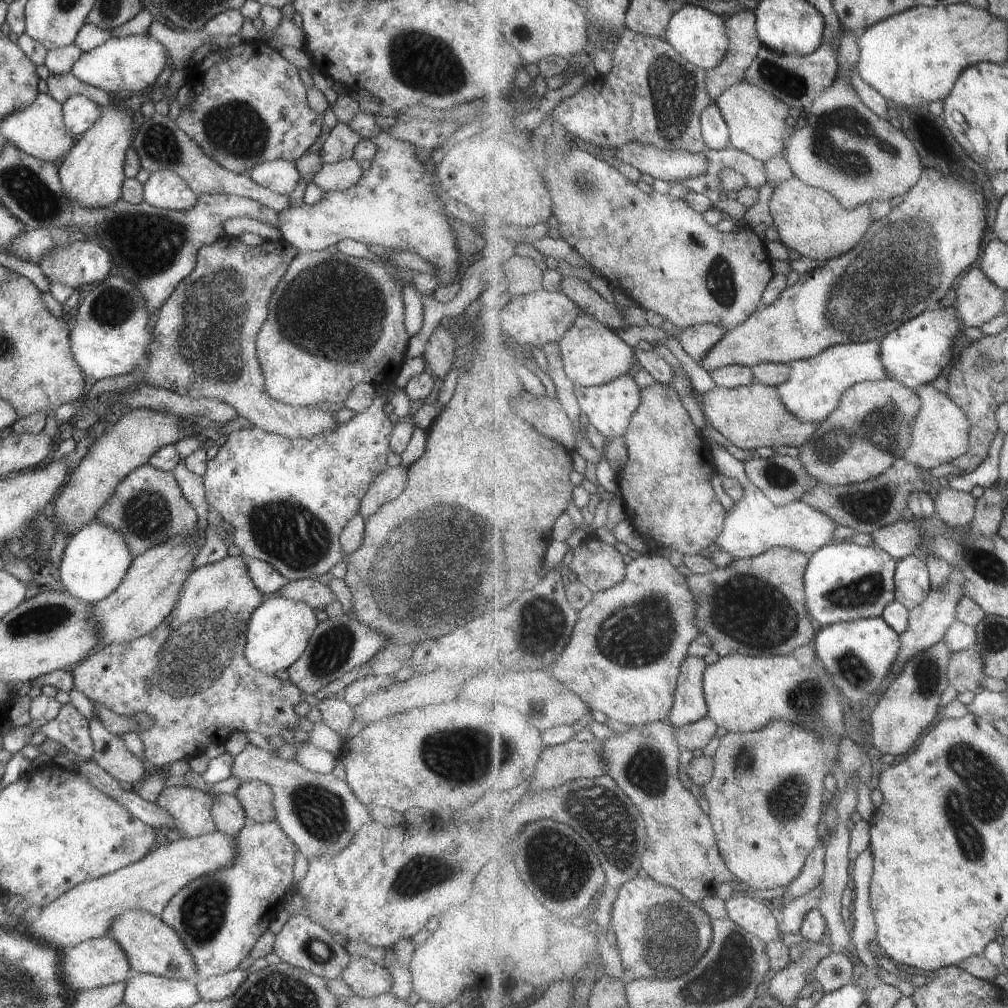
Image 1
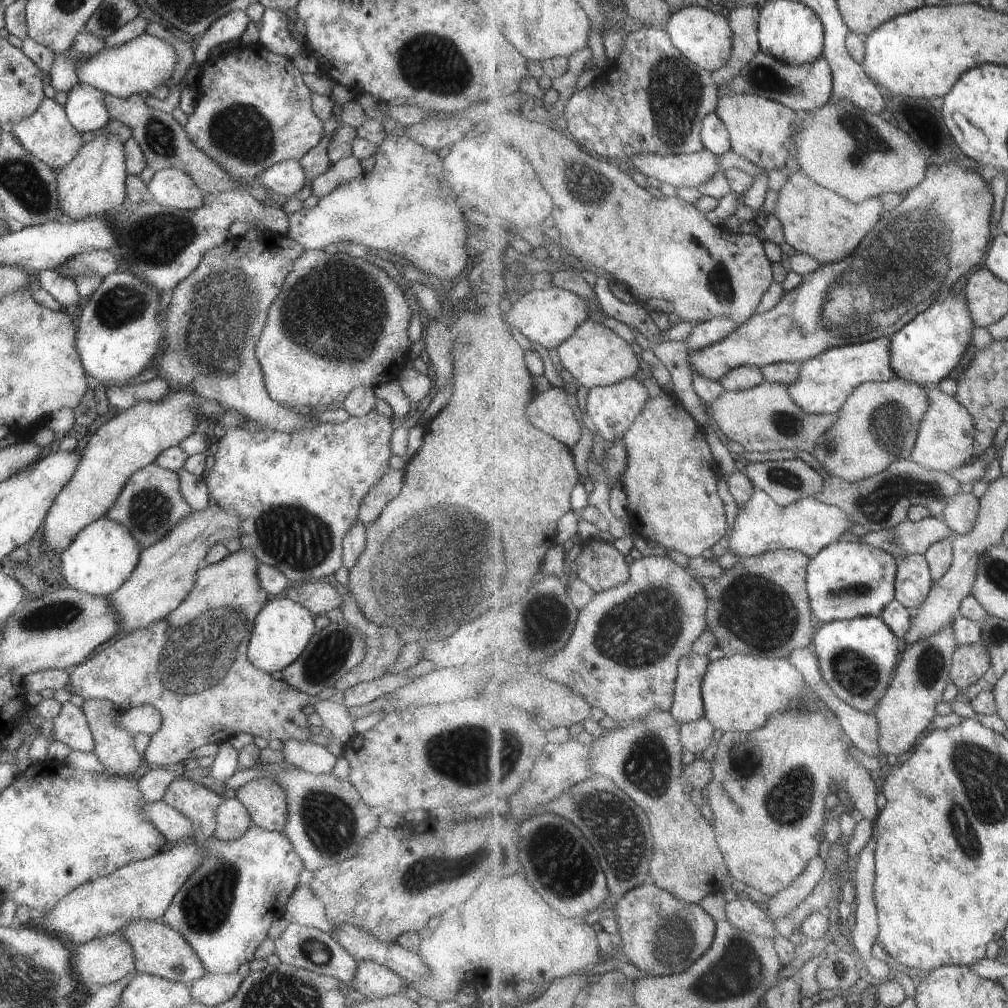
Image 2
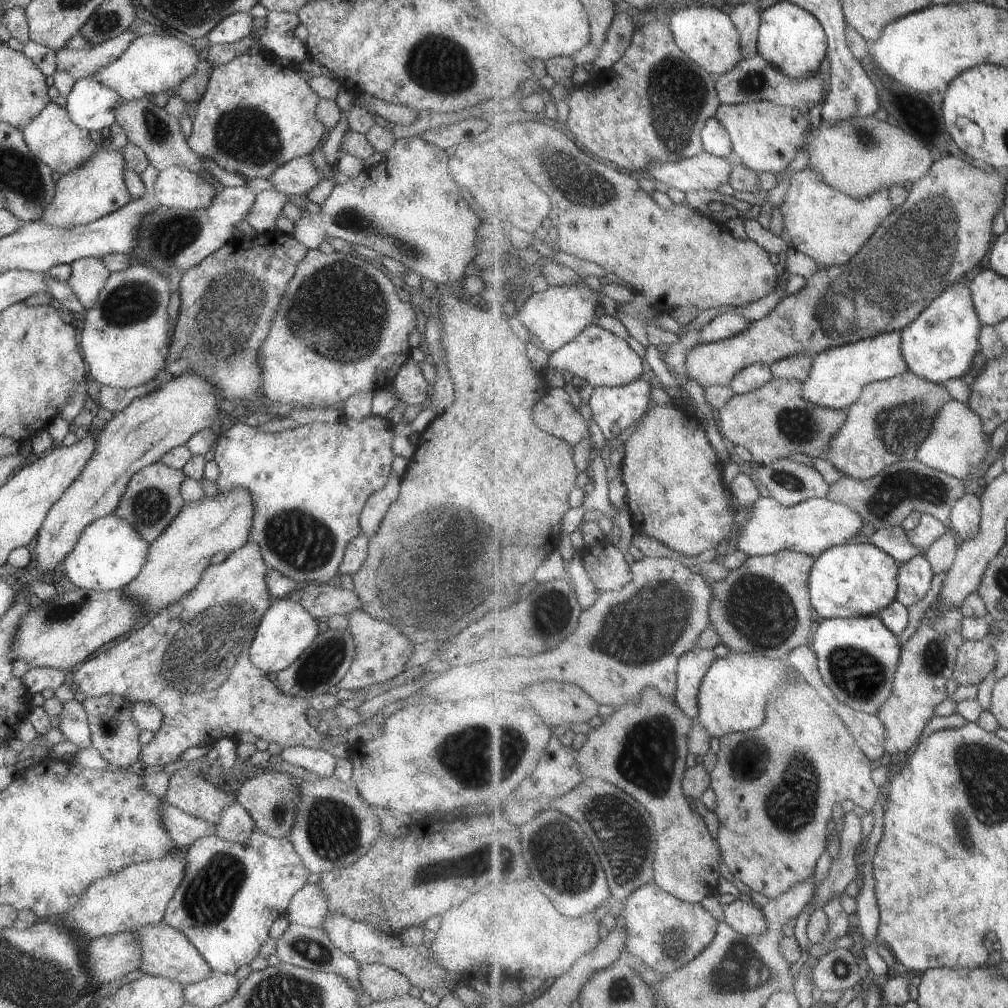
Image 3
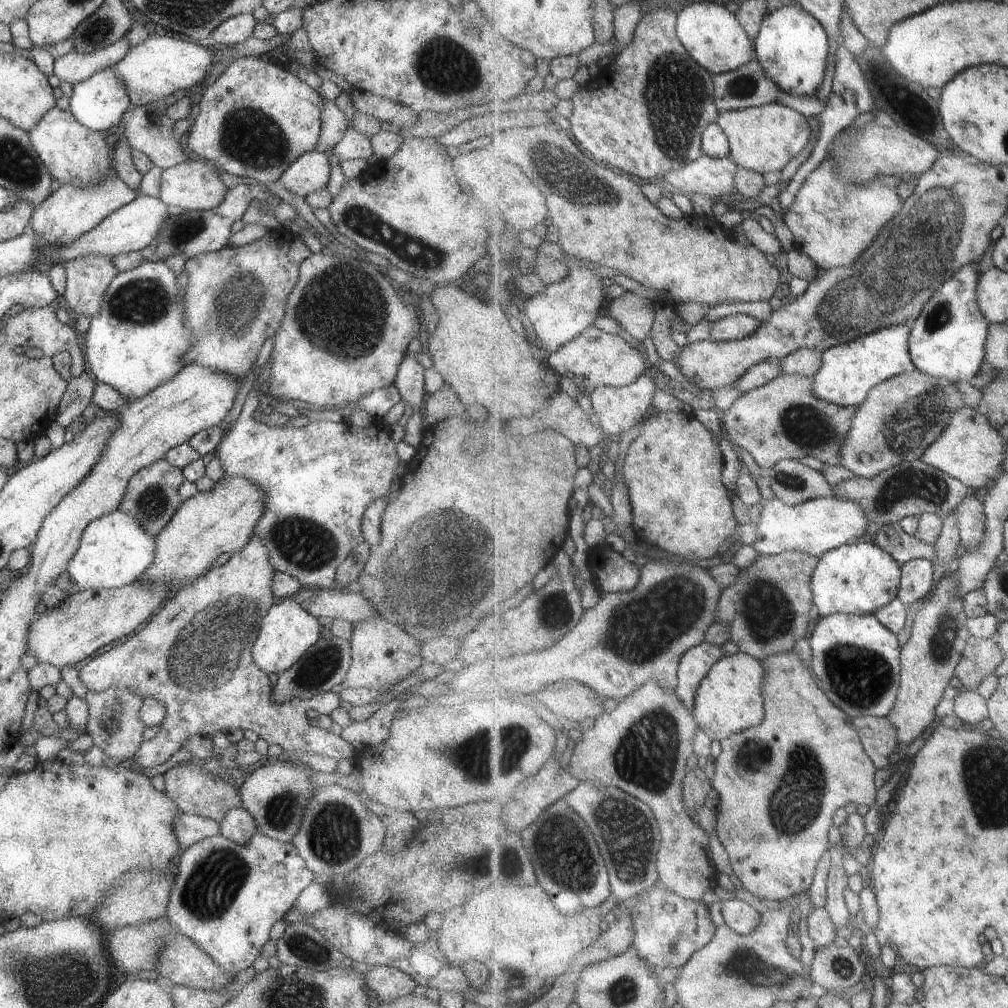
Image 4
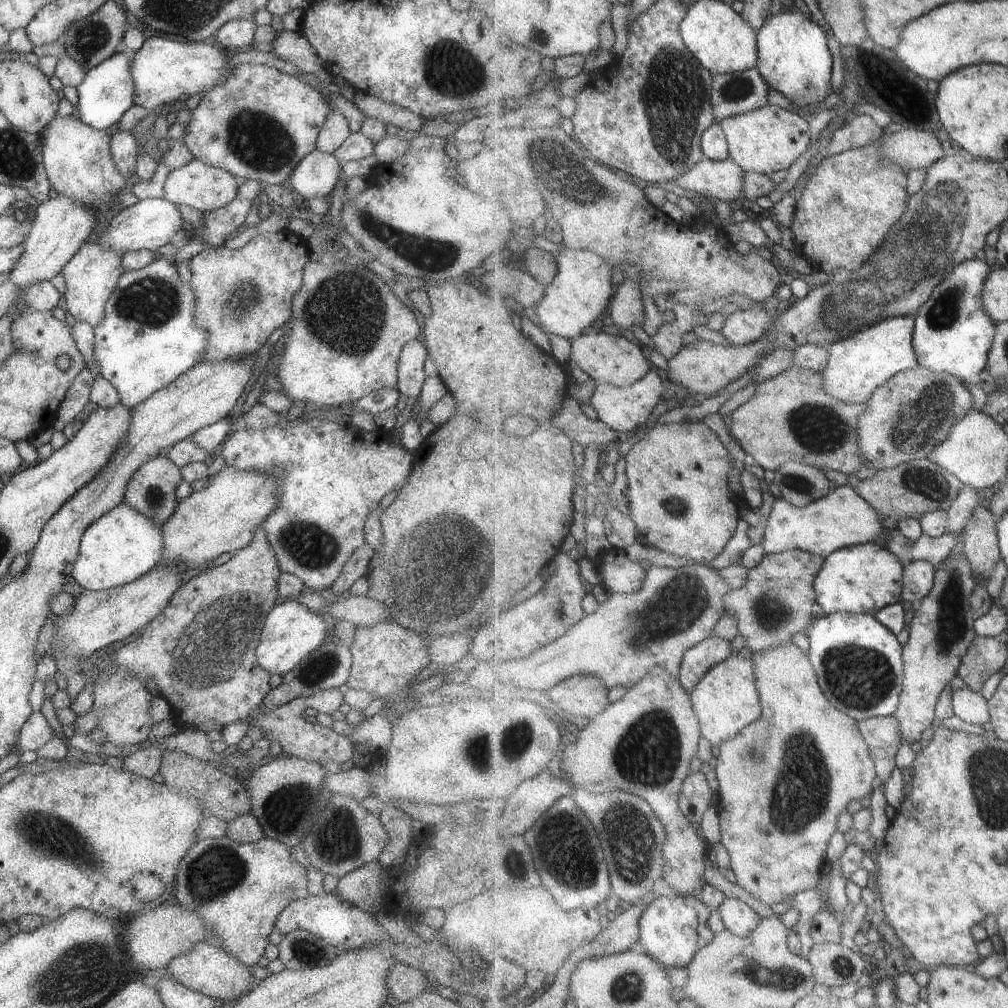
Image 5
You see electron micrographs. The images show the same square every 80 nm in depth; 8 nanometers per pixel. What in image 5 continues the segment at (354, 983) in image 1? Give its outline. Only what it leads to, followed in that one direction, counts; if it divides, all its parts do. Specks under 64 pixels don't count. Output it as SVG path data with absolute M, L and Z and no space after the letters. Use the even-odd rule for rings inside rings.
M395 965L389 968L385 976L385 988L387 996L391 1002L411 1000L426 987L430 987L429 980L425 981L425 976L413 968L413 966Z

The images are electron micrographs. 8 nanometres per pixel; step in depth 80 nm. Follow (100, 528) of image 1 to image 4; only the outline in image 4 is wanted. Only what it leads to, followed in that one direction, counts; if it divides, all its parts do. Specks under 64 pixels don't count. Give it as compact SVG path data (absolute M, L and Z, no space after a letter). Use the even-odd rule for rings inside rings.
M116 509L89 522L83 528L77 550L65 571L80 589L115 589L135 581L153 560L154 537L149 536L135 518Z

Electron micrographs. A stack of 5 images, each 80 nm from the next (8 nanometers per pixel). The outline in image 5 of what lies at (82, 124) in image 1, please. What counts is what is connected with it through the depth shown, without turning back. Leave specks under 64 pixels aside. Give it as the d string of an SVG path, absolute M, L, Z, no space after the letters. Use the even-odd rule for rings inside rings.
M125 48L121 52L115 51L87 71L81 83L74 87L77 92L74 115L80 122L93 129L111 131L121 114L133 105L133 80L129 78L131 55L131 50Z

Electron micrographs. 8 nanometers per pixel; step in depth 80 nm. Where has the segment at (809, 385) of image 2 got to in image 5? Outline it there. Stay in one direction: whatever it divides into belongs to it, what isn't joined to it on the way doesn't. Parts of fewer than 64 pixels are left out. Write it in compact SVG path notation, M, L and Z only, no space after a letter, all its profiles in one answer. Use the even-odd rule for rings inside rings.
M899 316L899 318L887 318L875 324L861 326L861 330L841 338L837 342L830 344L829 348L829 367L823 370L823 390L841 402L849 404L865 404L873 398L873 394L896 377L897 374L909 370L914 370L920 366L915 348L913 348L913 334L916 333L916 318L911 316Z

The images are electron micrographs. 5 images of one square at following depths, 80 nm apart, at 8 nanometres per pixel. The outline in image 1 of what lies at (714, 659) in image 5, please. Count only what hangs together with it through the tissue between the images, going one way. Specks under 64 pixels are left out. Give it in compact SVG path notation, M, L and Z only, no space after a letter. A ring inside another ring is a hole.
M689 655L681 665L676 697L669 716L672 727L682 727L708 716L704 695L704 674L708 668L701 657Z

